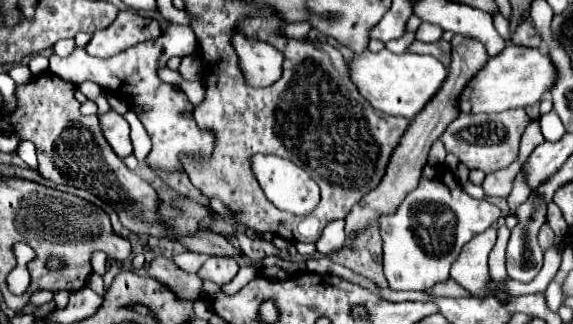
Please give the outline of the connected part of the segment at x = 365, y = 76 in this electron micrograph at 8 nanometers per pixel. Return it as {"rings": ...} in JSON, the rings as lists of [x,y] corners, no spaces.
{"rings":[[[366,48],[364,52],[354,54],[346,66],[348,66],[354,86],[376,110],[390,116],[410,118],[410,120],[438,92],[438,88],[442,86],[448,74],[448,70],[432,56],[420,56],[420,54],[410,54],[410,52],[394,54],[386,48],[380,52],[370,52]]]}

